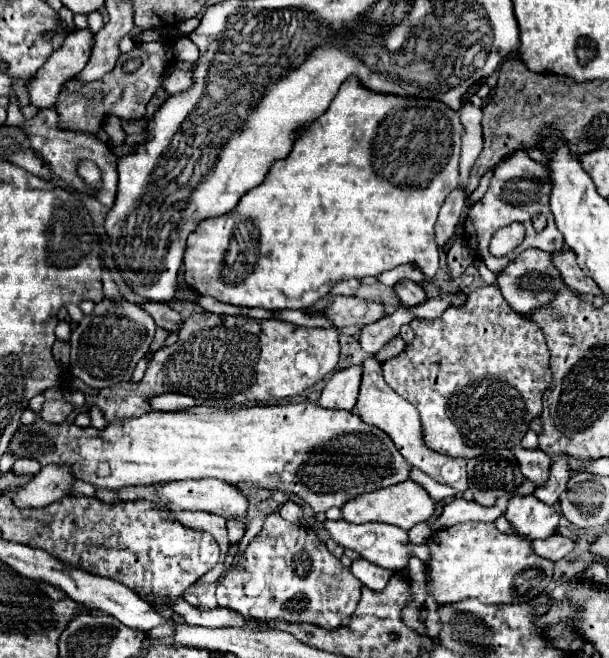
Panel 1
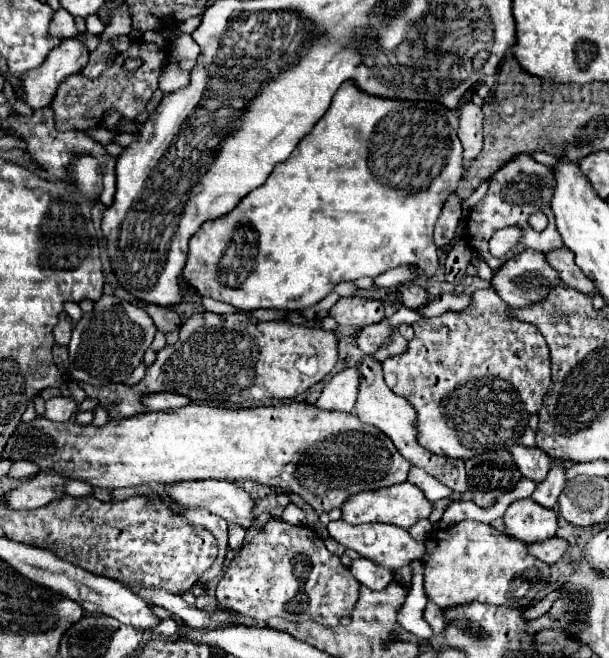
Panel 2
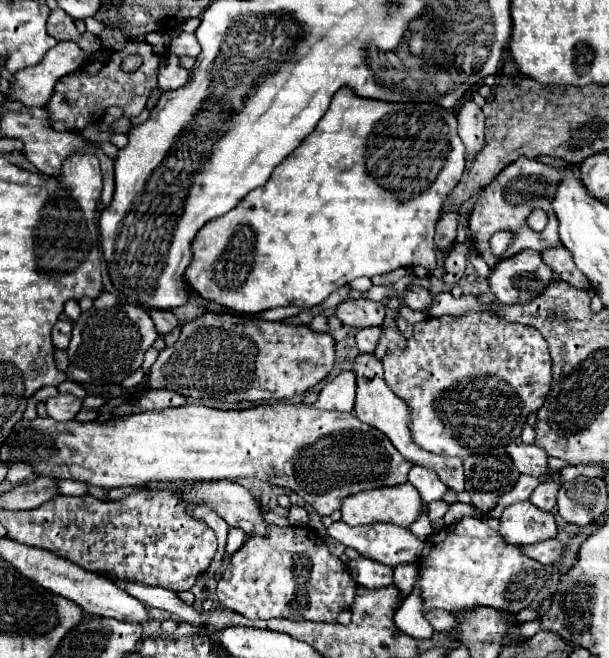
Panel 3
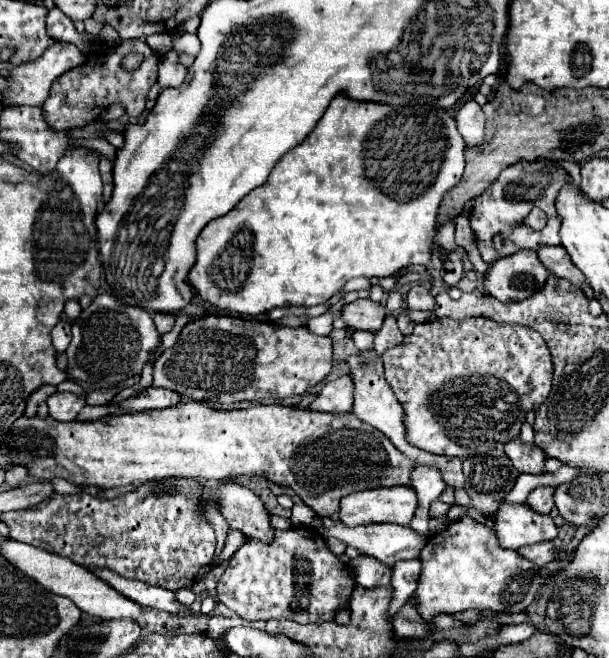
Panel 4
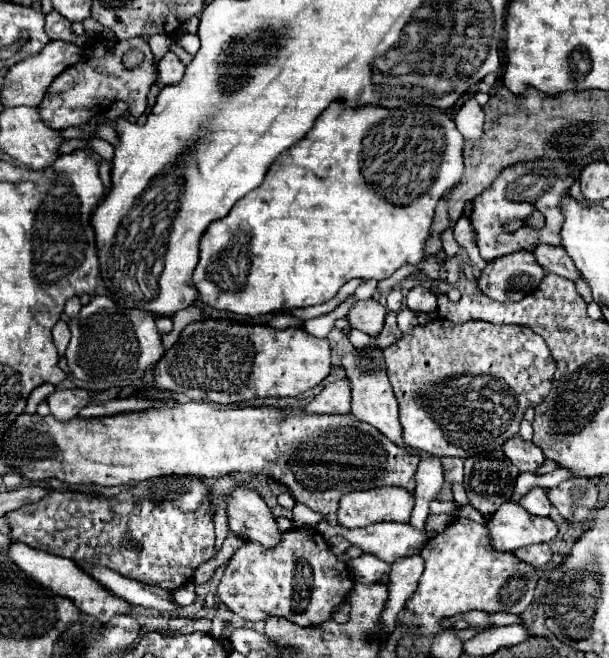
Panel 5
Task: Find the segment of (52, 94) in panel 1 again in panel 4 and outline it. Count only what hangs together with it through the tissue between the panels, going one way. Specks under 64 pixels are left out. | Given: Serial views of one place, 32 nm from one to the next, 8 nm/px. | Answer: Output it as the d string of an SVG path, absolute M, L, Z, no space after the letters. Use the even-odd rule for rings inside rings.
M56 42L54 46L50 46L36 62L30 64L22 64L16 70L12 70L10 78L8 78L8 88L4 90L4 104L18 104L18 106L42 106L44 100L50 96L50 88L56 82L56 78L60 78L64 72L84 64L86 56L68 42Z

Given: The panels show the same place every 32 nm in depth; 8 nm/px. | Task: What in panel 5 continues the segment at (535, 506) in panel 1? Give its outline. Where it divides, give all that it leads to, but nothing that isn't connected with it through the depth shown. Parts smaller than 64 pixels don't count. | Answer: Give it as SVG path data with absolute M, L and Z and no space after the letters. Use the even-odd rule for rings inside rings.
M506 502L502 504L494 516L488 520L488 530L492 538L492 546L496 550L510 550L538 544L538 542L550 542L556 538L556 524L548 516L532 516L530 512L524 512L520 504Z

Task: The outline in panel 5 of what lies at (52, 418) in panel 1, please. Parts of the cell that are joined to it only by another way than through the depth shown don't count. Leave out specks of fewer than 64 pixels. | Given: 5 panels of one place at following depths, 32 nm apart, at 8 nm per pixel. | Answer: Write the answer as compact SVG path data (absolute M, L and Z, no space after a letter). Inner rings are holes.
M62 390L54 392L48 396L48 406L50 414L56 420L72 420L78 416L78 412L90 402L90 392L86 390Z

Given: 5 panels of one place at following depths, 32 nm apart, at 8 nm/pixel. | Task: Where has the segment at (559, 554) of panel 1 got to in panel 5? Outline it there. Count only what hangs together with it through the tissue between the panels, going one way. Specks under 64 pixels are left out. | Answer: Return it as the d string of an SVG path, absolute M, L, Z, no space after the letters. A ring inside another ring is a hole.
M548 542L518 548L514 554L516 554L516 558L520 558L524 562L530 562L536 568L540 568L540 566L544 566L544 564L548 564L552 560L552 550L550 550Z

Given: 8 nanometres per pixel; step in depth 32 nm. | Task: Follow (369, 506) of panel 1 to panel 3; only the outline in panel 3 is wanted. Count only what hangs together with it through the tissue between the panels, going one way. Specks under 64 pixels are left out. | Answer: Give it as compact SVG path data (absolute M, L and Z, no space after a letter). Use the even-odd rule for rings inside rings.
M408 482L408 484L398 484L398 486L390 486L390 488L380 488L380 490L368 490L368 492L360 492L354 496L348 496L342 502L342 520L350 526L358 526L358 524L374 524L374 522L390 522L396 526L404 526L410 528L410 524L420 516L420 514L428 514L428 506L424 504L420 492Z

